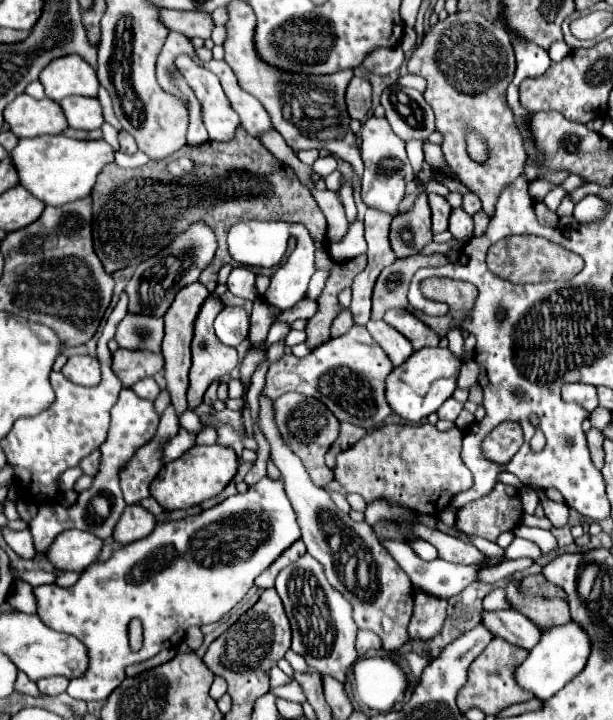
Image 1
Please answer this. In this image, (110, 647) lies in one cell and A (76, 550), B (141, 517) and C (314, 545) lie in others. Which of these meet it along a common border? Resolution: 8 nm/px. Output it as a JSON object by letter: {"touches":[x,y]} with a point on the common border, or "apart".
{"A":{"touches":[87,567]},"B":{"touches":[142,537]},"C":{"touches":[291,506]}}

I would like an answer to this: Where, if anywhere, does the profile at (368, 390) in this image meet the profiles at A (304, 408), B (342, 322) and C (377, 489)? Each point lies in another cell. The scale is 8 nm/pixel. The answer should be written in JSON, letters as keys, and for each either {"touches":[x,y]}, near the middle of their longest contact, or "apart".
{"A":{"touches":[313,397]},"B":{"touches":[343,333]},"C":{"touches":[375,427]}}

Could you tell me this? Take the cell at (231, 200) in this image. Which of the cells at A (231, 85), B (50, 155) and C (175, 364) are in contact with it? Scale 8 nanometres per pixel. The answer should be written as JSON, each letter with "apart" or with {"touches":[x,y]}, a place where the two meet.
{"A":{"touches":[249,133]},"B":{"touches":[98,175]},"C":{"touches":[205,286]}}

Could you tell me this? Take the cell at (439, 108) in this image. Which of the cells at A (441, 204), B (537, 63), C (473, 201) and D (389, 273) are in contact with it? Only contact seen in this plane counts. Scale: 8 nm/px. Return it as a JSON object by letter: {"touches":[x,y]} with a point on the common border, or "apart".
{"A":"apart","B":{"touches":[506,95]},"C":{"touches":[479,199]},"D":"apart"}

